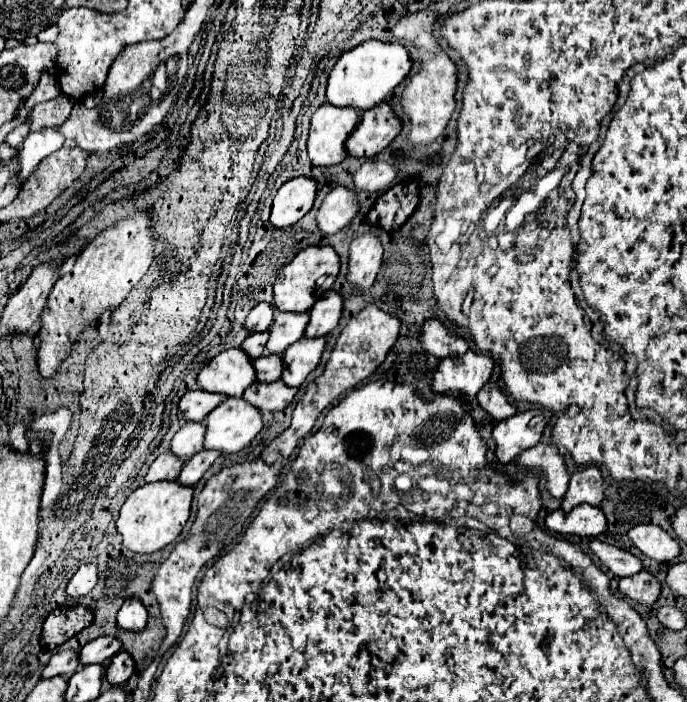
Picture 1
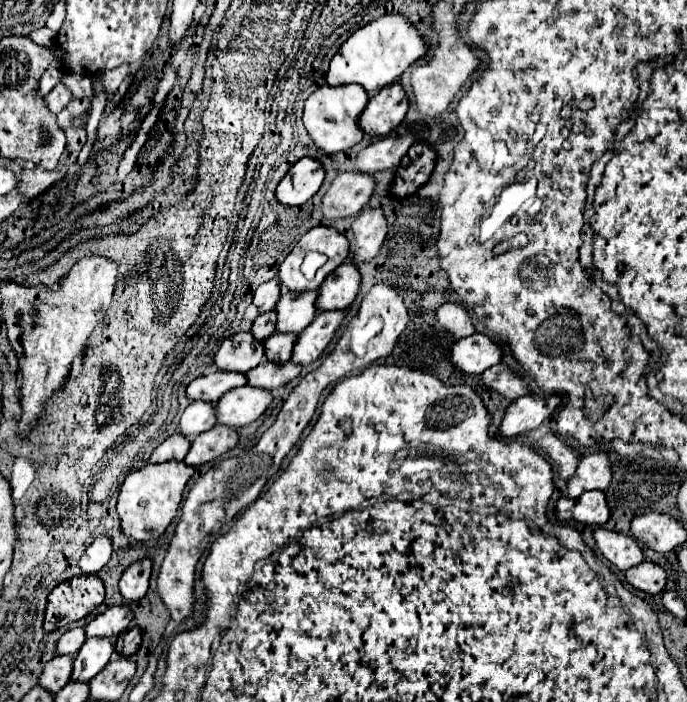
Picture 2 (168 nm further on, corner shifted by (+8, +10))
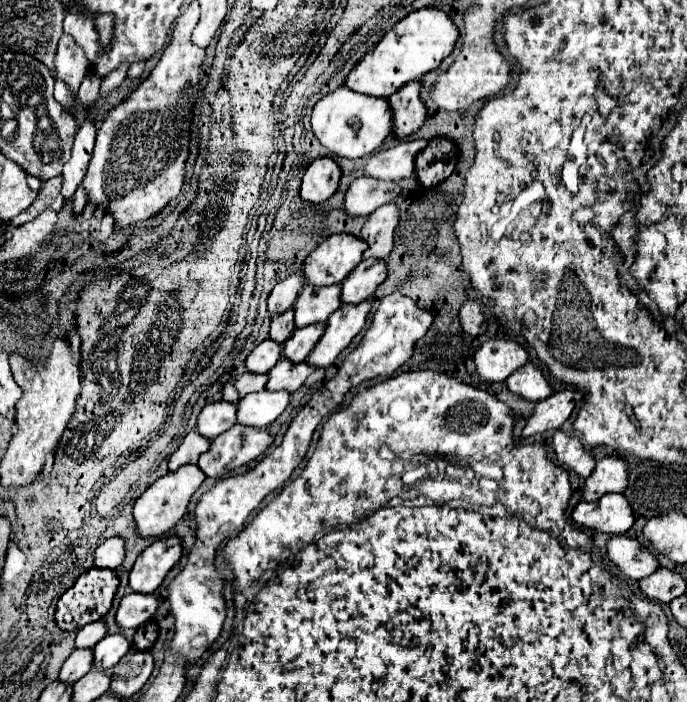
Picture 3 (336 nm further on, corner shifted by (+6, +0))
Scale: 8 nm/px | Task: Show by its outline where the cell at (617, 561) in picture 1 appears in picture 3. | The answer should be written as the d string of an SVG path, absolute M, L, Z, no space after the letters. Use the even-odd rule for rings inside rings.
M613 536L607 542L607 552L611 562L619 566L623 574L631 580L641 580L659 568L657 556L643 548L635 538Z

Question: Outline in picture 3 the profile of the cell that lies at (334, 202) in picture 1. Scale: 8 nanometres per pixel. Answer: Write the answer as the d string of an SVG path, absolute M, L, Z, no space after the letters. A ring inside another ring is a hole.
M361 176L351 182L345 194L345 210L351 216L369 216L381 204L395 200L401 194L399 182L385 182Z

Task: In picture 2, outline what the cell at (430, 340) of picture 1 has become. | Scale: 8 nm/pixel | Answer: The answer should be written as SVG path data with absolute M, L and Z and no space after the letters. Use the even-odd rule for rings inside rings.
M443 304L435 310L435 318L439 322L439 326L449 332L455 340L461 340L465 336L471 336L473 324L469 318L469 312L457 304Z

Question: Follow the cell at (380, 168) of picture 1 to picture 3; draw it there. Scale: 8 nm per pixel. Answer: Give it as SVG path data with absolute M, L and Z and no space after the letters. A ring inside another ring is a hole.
M407 140L369 158L365 172L371 178L401 180L415 174L415 158L427 146L427 140Z

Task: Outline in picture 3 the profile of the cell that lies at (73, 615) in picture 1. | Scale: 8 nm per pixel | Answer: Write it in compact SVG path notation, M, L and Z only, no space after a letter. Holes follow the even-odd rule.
M91 568L87 570L85 574L81 574L77 578L77 582L61 596L59 604L57 604L57 612L55 612L55 620L57 620L57 626L63 628L63 630L81 630L85 624L91 624L91 622L97 622L101 620L109 608L111 608L111 602L113 602L113 596L117 592L117 586L119 586L119 578L115 576L115 570L109 570L109 568Z

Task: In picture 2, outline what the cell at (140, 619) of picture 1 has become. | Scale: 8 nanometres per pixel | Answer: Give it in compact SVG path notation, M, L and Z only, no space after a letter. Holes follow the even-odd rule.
M151 560L135 562L125 570L125 574L119 580L119 590L125 602L139 602L147 588L149 588L149 574L151 574Z

